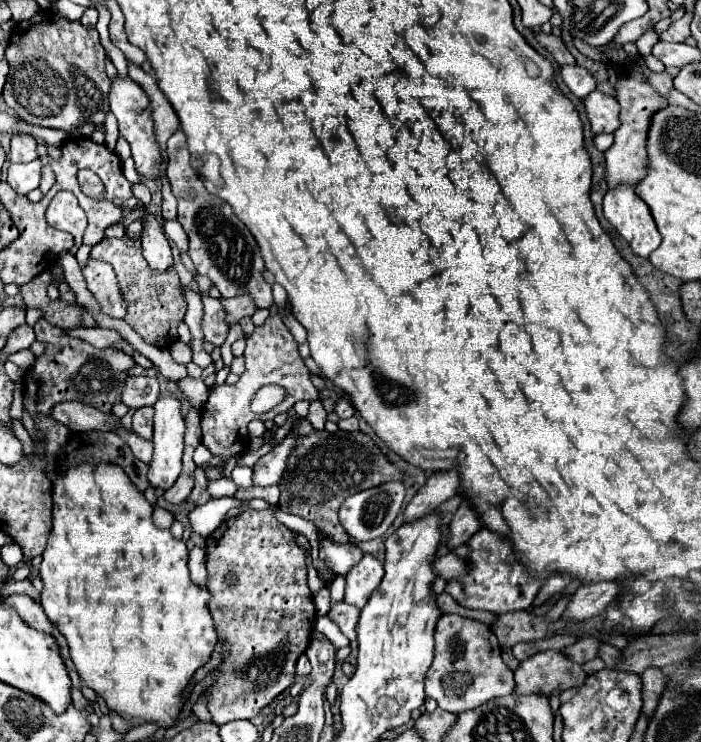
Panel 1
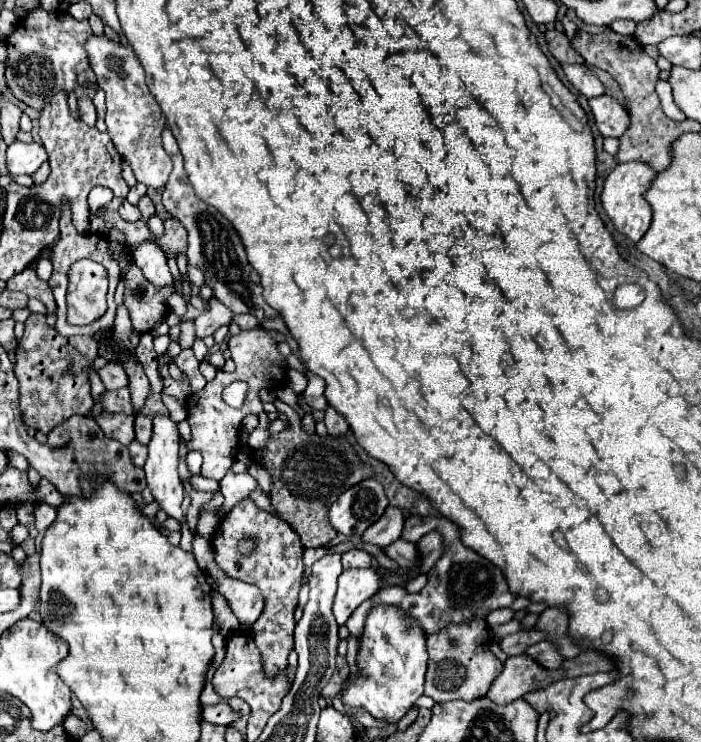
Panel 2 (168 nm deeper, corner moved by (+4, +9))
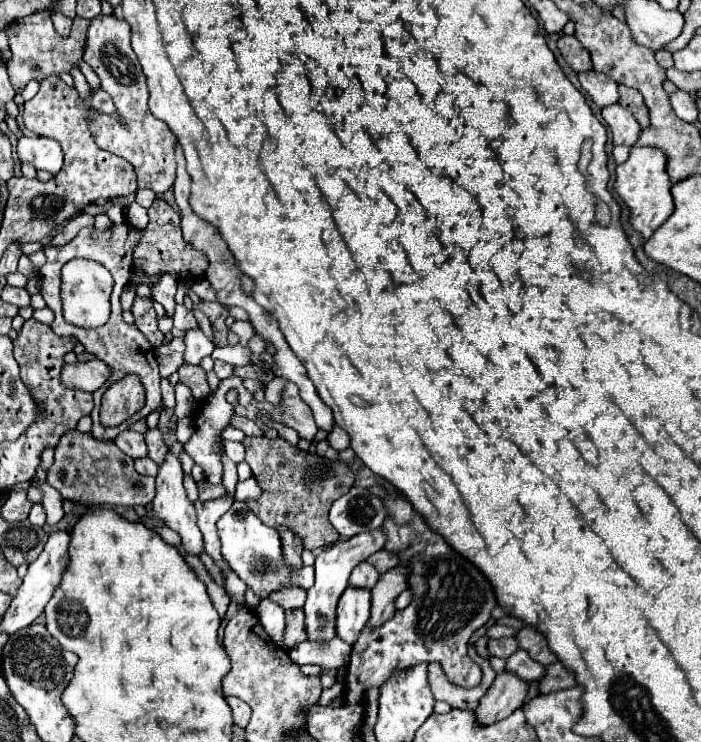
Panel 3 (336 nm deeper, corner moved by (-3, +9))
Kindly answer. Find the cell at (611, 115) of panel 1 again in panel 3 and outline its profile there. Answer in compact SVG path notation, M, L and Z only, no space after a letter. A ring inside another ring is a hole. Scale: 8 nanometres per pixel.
M610 105L610 107L602 109L602 117L612 131L614 145L632 147L638 141L642 129L628 109L624 109L622 105Z

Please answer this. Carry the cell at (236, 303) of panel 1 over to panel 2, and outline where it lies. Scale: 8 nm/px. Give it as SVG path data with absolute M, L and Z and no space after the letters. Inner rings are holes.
M213 297L209 301L207 311L203 311L197 319L195 319L195 327L197 327L197 337L207 337L213 335L219 327L229 325L233 321L235 313L231 313L231 309L227 309L227 305L223 305L217 297Z

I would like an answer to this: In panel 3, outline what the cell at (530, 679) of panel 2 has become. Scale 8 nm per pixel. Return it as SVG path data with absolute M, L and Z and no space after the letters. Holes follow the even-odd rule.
M498 673L486 697L482 697L478 709L474 709L474 715L480 725L492 725L514 713L518 707L522 707L526 695L526 681L518 679L512 673Z

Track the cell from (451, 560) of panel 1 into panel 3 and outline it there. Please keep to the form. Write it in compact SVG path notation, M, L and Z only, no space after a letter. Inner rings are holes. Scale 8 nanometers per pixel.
M380 549L378 553L370 555L366 561L368 561L370 565L374 565L380 573L386 573L386 571L390 571L390 569L394 569L394 567L398 565L398 555L396 555L396 553L388 553L388 551Z

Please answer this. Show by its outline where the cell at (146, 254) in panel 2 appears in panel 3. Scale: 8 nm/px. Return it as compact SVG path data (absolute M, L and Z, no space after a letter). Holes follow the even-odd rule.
M158 275L158 283L152 287L152 297L166 309L166 317L174 315L176 287L178 287L178 281L170 275L162 275L162 277Z

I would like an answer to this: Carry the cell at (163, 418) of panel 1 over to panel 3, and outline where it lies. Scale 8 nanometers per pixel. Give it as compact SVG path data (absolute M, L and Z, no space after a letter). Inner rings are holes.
M168 453L164 465L160 465L160 471L156 475L156 497L152 501L152 511L156 513L156 519L164 521L166 527L170 527L172 531L176 531L182 537L182 545L184 545L186 553L200 557L200 553L204 551L202 533L200 533L200 529L196 525L196 509L194 509L192 501L186 497L182 477L184 477L184 473L182 473L180 461L172 453Z

